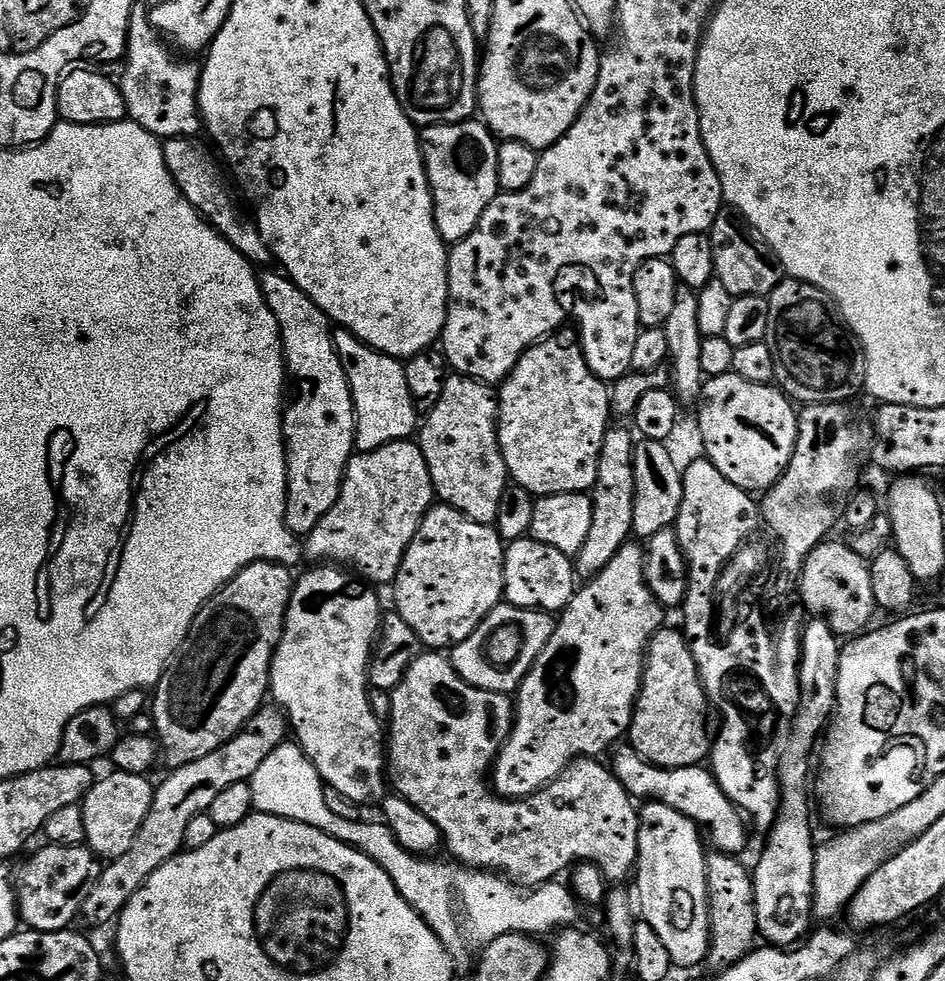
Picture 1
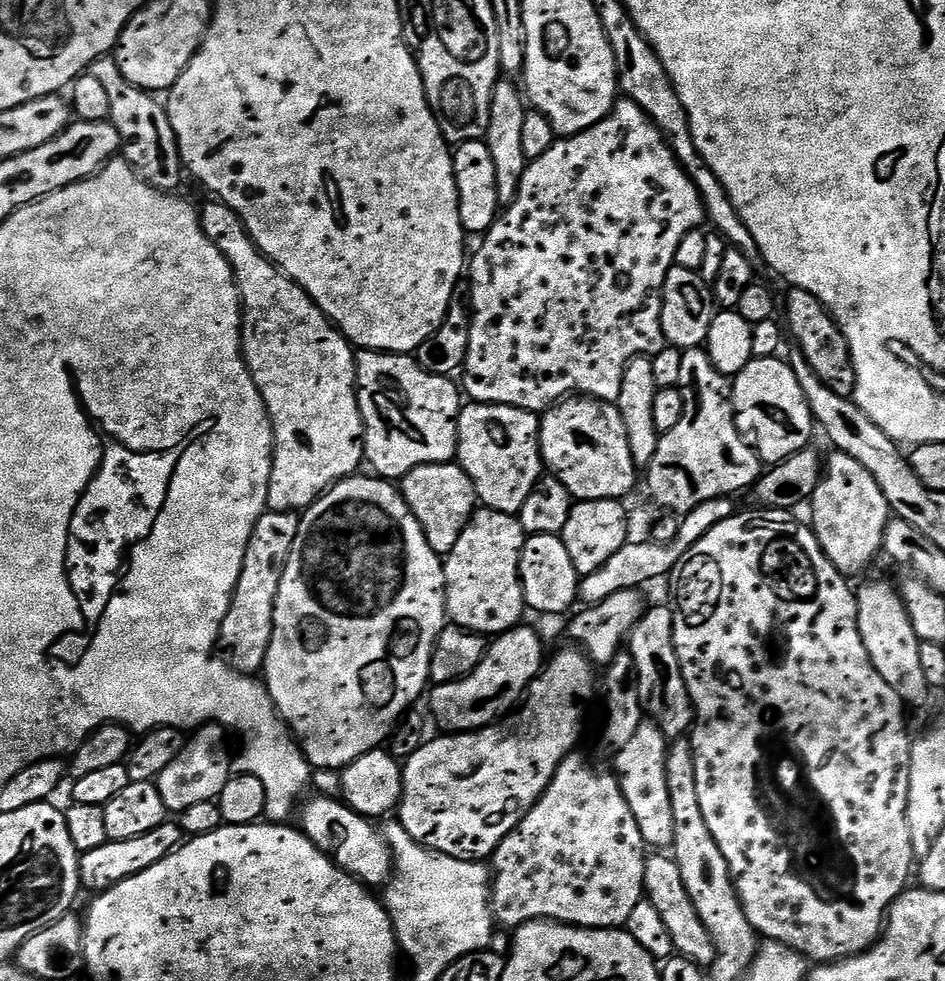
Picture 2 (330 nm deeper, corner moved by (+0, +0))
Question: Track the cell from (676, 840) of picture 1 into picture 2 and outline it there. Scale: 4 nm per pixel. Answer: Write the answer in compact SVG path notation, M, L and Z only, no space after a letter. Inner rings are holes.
M651 722L641 723L640 728L615 753L614 775L620 781L620 789L634 813L634 822L642 830L645 845L652 850L671 849L674 842L674 813L670 806L670 786L666 784L666 758L669 741Z

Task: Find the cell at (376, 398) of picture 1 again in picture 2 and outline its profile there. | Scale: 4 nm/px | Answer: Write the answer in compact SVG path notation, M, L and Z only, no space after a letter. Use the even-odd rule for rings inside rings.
M360 350L356 352L356 397L364 419L364 458L369 465L372 463L371 471L377 477L399 482L418 466L456 460L456 419L460 417L462 392L455 379L422 370L419 362L408 354Z

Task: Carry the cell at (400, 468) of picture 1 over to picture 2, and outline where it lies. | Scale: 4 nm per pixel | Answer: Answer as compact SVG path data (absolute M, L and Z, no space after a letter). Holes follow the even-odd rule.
M456 462L418 466L404 475L398 487L414 518L418 518L426 534L426 542L430 542L442 558L448 556L478 507L474 482L470 482L466 470L462 470Z

